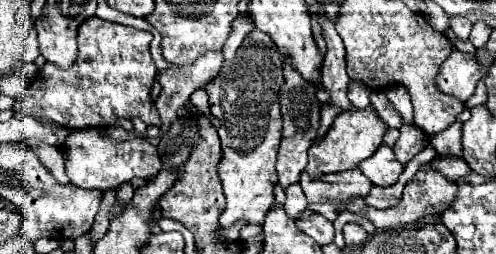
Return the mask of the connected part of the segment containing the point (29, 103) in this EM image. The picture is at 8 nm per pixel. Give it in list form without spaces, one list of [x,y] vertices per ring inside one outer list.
[[[88,17],[78,27],[78,57],[74,67],[68,71],[60,71],[60,67],[52,67],[52,63],[46,63],[34,75],[28,91],[18,99],[16,117],[18,119],[44,117],[72,131],[82,127],[110,127],[116,125],[118,119],[134,119],[134,117],[140,117],[148,125],[160,125],[158,111],[150,103],[150,87],[156,77],[156,67],[150,55],[150,41],[152,41],[150,31],[138,31],[134,27],[110,23],[98,17]]]

